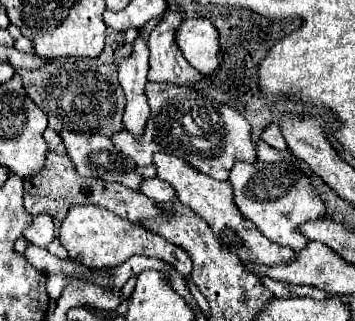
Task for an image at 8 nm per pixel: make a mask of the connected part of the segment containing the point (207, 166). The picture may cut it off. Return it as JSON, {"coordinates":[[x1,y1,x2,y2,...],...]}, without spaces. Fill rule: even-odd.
{"coordinates":[[147,82,145,96,151,106,151,116,147,120,145,132,139,138,127,130,111,136,113,144,121,148,121,152,125,152,129,158,133,158,137,166,149,166,155,152,167,152,183,158,195,170,215,180,227,180,233,162,255,162,251,126,237,110,209,98,201,90,177,84]]}

